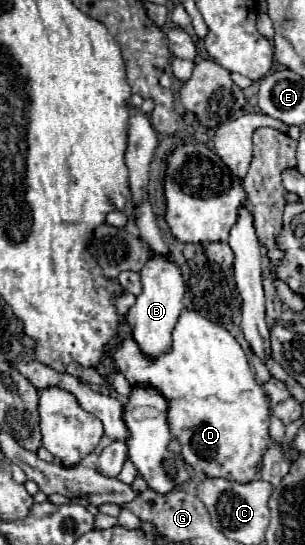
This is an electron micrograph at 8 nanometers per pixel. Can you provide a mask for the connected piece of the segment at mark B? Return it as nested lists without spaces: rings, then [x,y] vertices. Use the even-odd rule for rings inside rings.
[[[154,254],[150,262],[146,262],[140,276],[142,276],[142,294],[136,298],[136,304],[130,308],[128,322],[132,326],[132,338],[136,340],[144,356],[156,358],[172,350],[172,330],[184,308],[182,298],[184,298],[186,286],[182,282],[182,274],[178,266],[174,262],[164,260],[158,254]]]

